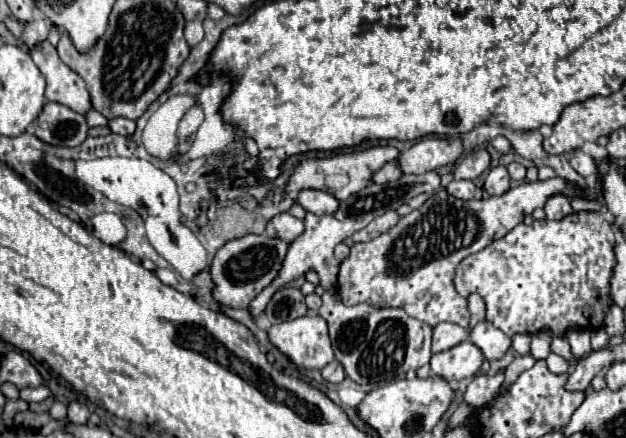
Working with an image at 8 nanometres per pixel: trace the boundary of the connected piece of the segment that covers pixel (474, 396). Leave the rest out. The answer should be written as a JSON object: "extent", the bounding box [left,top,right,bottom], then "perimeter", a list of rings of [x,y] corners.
{"extent":[465,368,503,406],"perimeter":[[[503,368],[493,374],[493,376],[487,376],[487,374],[479,374],[475,376],[467,390],[465,390],[465,402],[471,404],[471,406],[483,406],[487,404],[491,398],[495,398],[495,394],[499,392],[501,388],[501,382],[503,382]]]}

